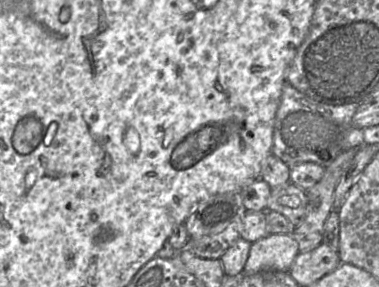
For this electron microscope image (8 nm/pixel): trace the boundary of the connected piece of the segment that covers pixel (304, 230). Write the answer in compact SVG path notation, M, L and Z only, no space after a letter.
M358 148L342 152L325 168L322 179L306 191L307 210L302 224L295 227L292 236L298 243L299 252L306 252L323 242L325 221L333 209L336 186L351 165Z

